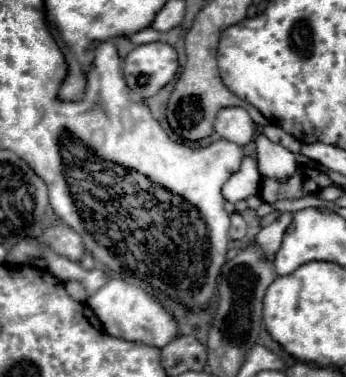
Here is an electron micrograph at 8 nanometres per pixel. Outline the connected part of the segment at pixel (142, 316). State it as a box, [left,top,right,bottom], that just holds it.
[88,279,178,349]

